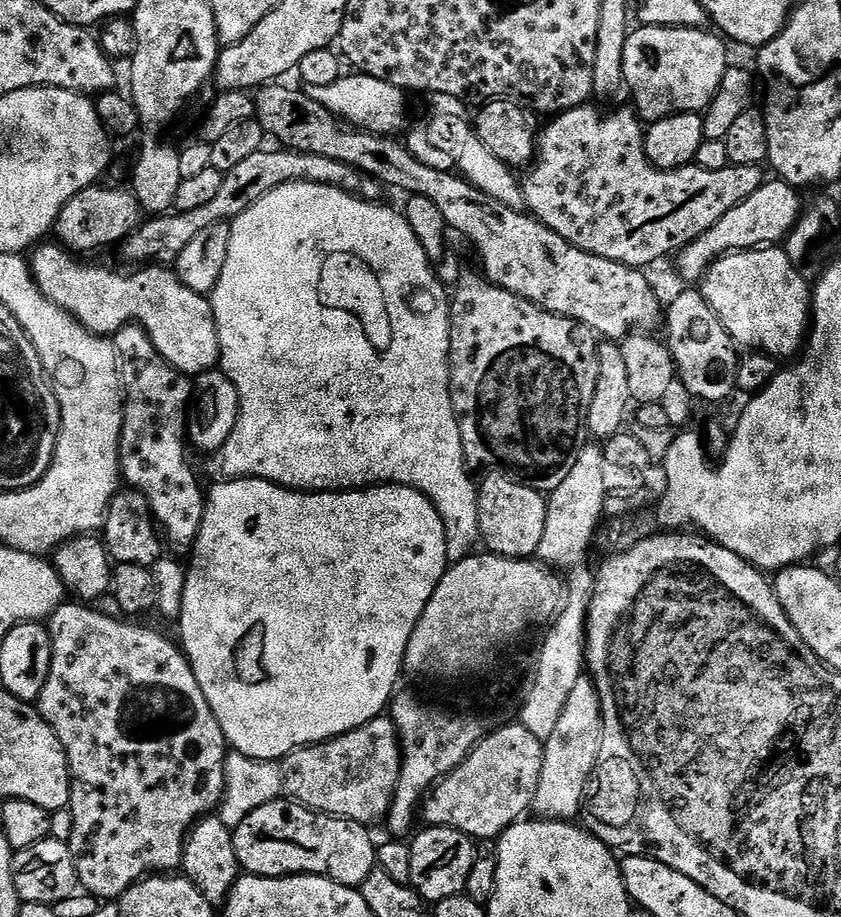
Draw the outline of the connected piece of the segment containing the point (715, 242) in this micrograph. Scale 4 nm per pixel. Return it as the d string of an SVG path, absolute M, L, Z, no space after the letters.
M769 179L754 194L750 194L746 202L734 206L730 214L722 214L720 221L710 226L706 234L702 234L694 242L680 249L678 268L680 264L681 274L688 280L699 282L708 272L708 267L716 263L720 257L728 255L729 252L743 252L746 248L779 245L800 218L802 211L800 196L801 193L791 184L787 184L785 180Z

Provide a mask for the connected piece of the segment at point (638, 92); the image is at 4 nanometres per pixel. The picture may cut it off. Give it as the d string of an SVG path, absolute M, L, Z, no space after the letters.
M640 26L629 31L624 51L624 82L632 91L631 103L641 121L651 122L673 116L679 112L703 113L710 106L714 94L722 86L722 78L729 70L728 48L723 35L702 28L650 28Z

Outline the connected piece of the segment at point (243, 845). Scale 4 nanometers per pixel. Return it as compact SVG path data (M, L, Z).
M279 798L258 806L253 813L243 818L232 833L232 841L238 862L245 873L254 876L325 876L328 880L337 880L347 888L356 888L378 866L378 844L377 841L372 841L368 832L371 831L365 825L353 820L339 820L337 816L328 816L325 812L313 812L291 798Z

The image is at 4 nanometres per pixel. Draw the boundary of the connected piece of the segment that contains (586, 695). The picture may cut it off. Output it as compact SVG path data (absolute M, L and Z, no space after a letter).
M585 674L578 678L570 698L566 698L566 707L558 718L558 727L554 729L554 734L550 734L550 738L544 741L542 778L538 778L534 805L535 811L540 811L537 813L541 817L569 822L577 819L580 807L583 804L585 807L586 793L594 780L598 754L602 750L603 733L604 719L600 695L591 675Z

